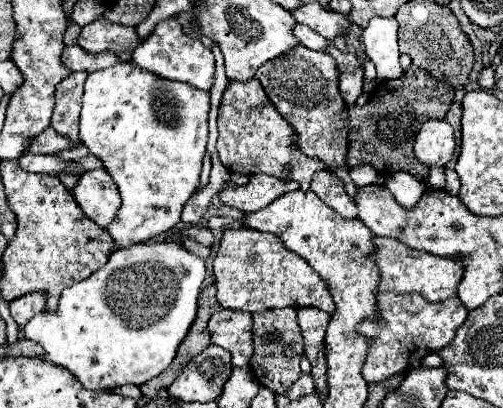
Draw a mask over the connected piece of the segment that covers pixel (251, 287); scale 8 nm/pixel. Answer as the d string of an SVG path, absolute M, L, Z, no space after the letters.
M239 227L225 229L219 251L213 259L217 301L225 309L241 309L249 313L259 313L277 307L305 307L315 305L331 315L335 305L325 279L313 271L313 267L293 251L287 251L281 239L271 233L261 233L255 229Z

